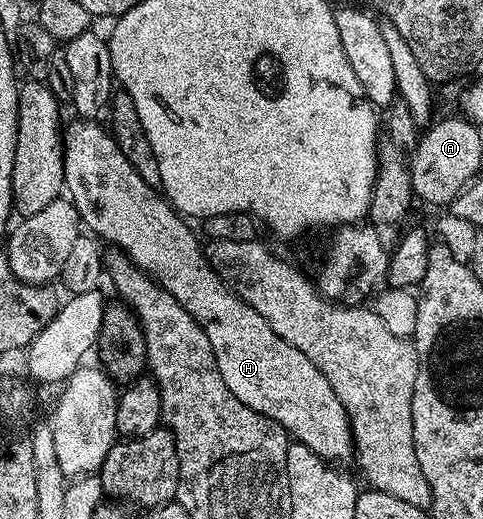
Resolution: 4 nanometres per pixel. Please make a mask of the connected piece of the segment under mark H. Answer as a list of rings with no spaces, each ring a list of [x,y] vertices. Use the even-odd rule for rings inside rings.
[[[81,117],[75,118],[75,123],[65,124],[62,137],[62,160],[64,161],[65,194],[74,208],[78,210],[78,218],[86,223],[91,232],[99,240],[107,239],[117,250],[126,252],[134,262],[149,273],[155,280],[161,282],[166,291],[172,293],[180,305],[206,330],[208,341],[212,345],[212,353],[216,357],[216,365],[220,369],[220,377],[224,377],[224,385],[232,389],[232,397],[237,397],[248,405],[248,409],[256,409],[256,413],[266,415],[276,421],[286,430],[287,436],[297,442],[308,445],[312,453],[316,453],[331,465],[342,465],[346,458],[355,454],[354,434],[350,431],[350,418],[346,415],[340,397],[328,385],[324,373],[300,353],[288,341],[284,341],[238,295],[234,294],[223,283],[222,278],[210,266],[209,259],[204,254],[203,244],[198,244],[196,236],[190,232],[185,218],[170,206],[161,194],[154,195],[155,188],[145,183],[132,169],[128,157],[118,147],[113,134],[101,122],[91,121]]]

